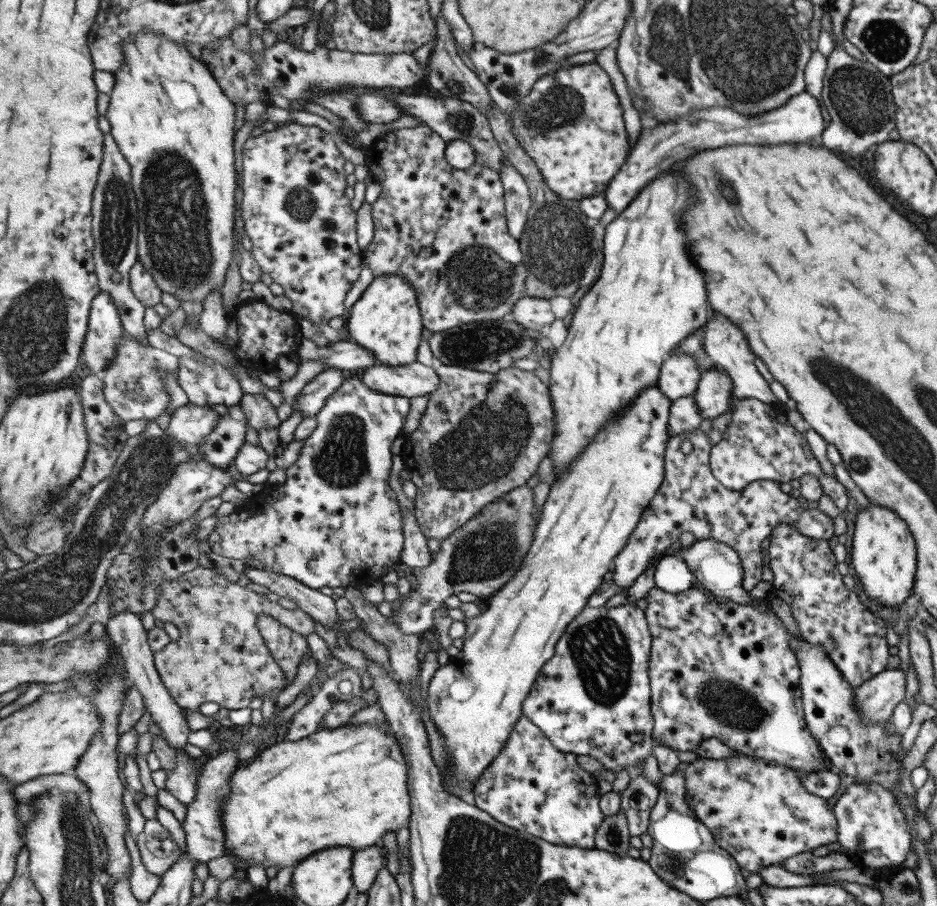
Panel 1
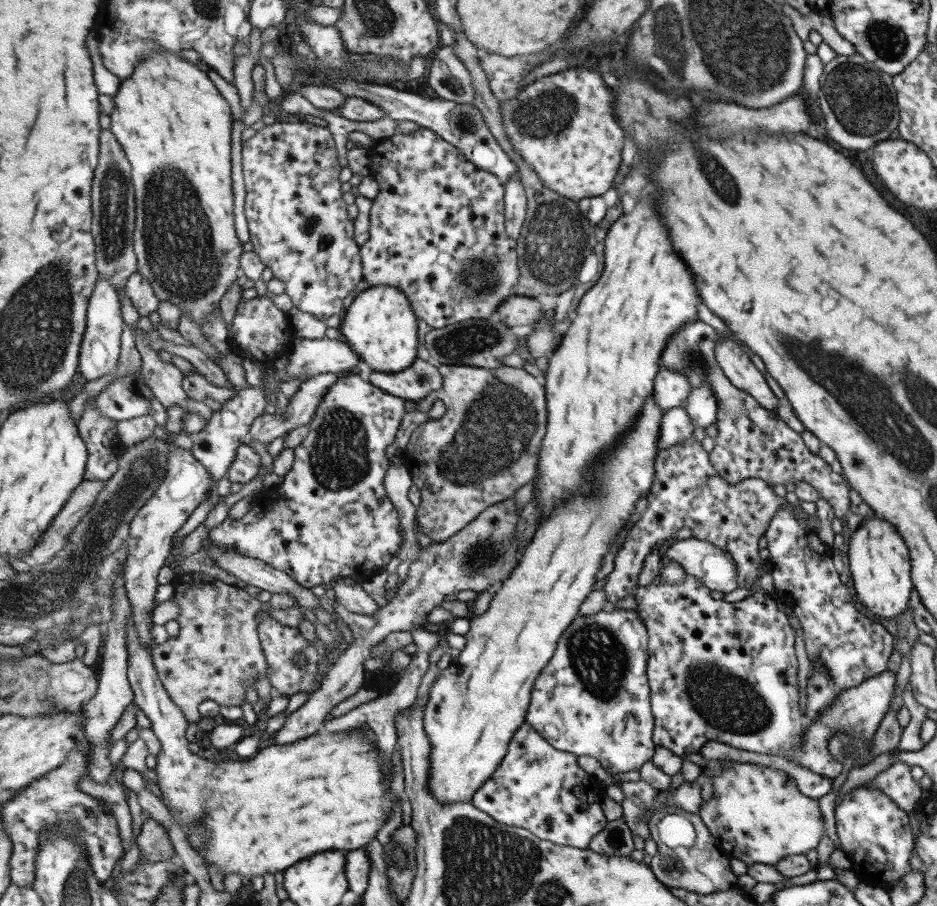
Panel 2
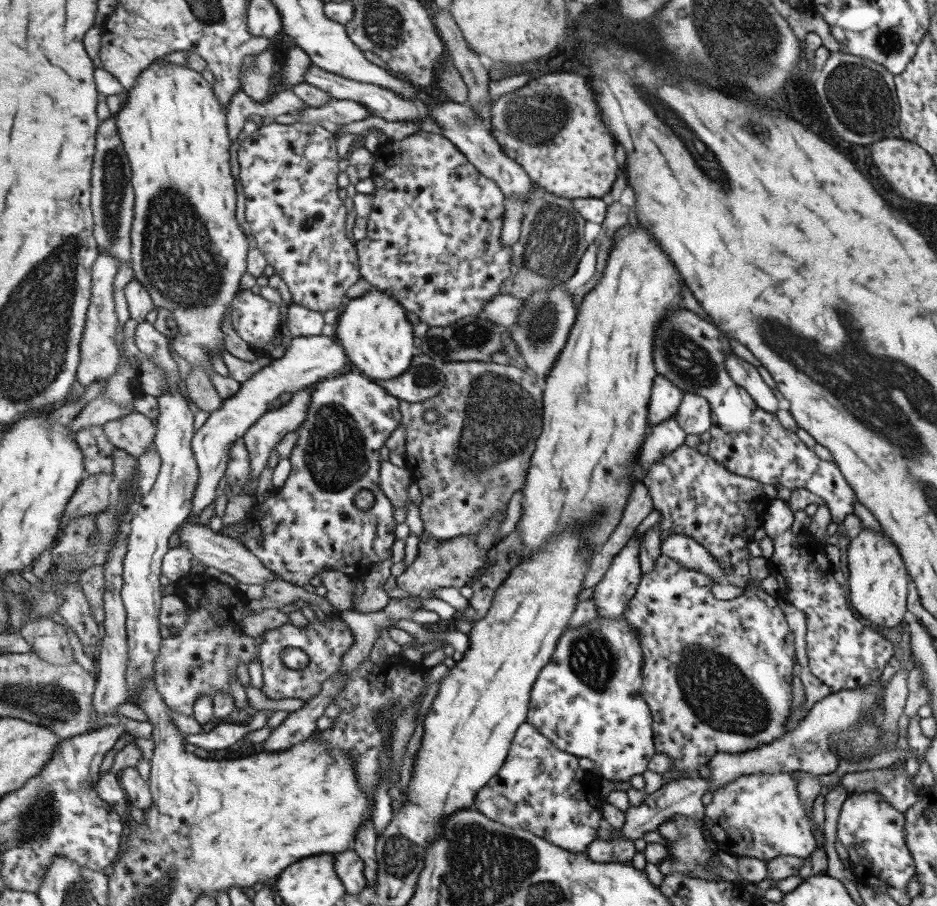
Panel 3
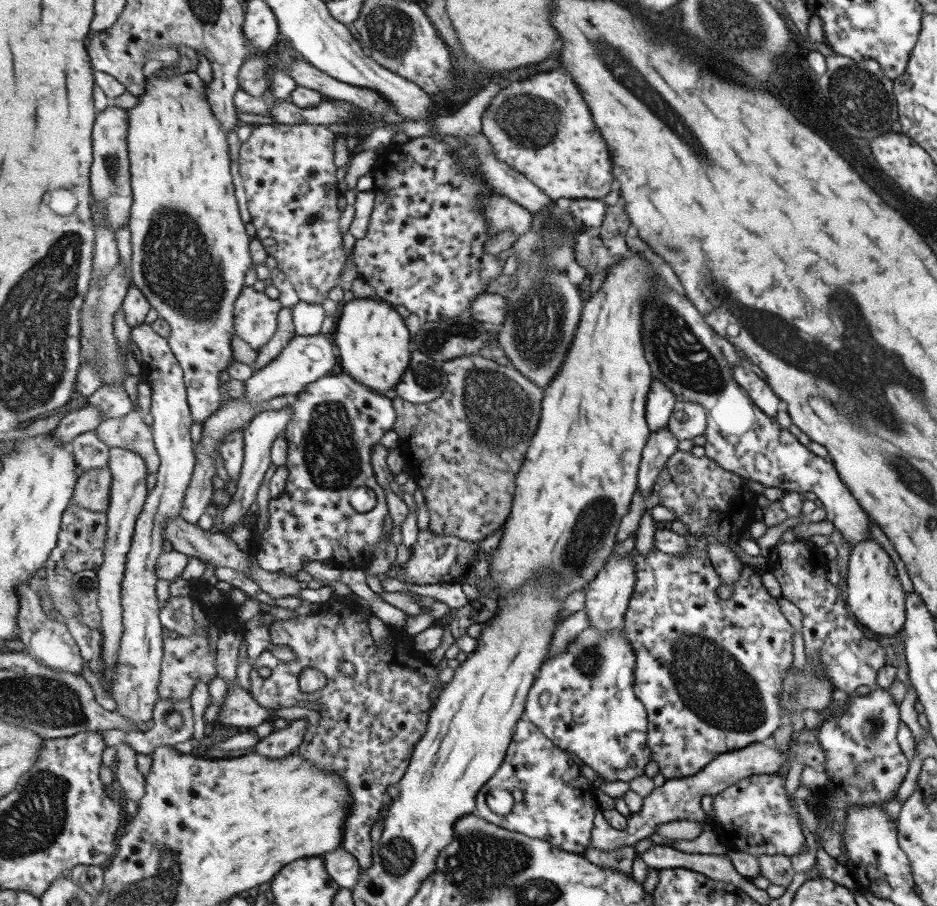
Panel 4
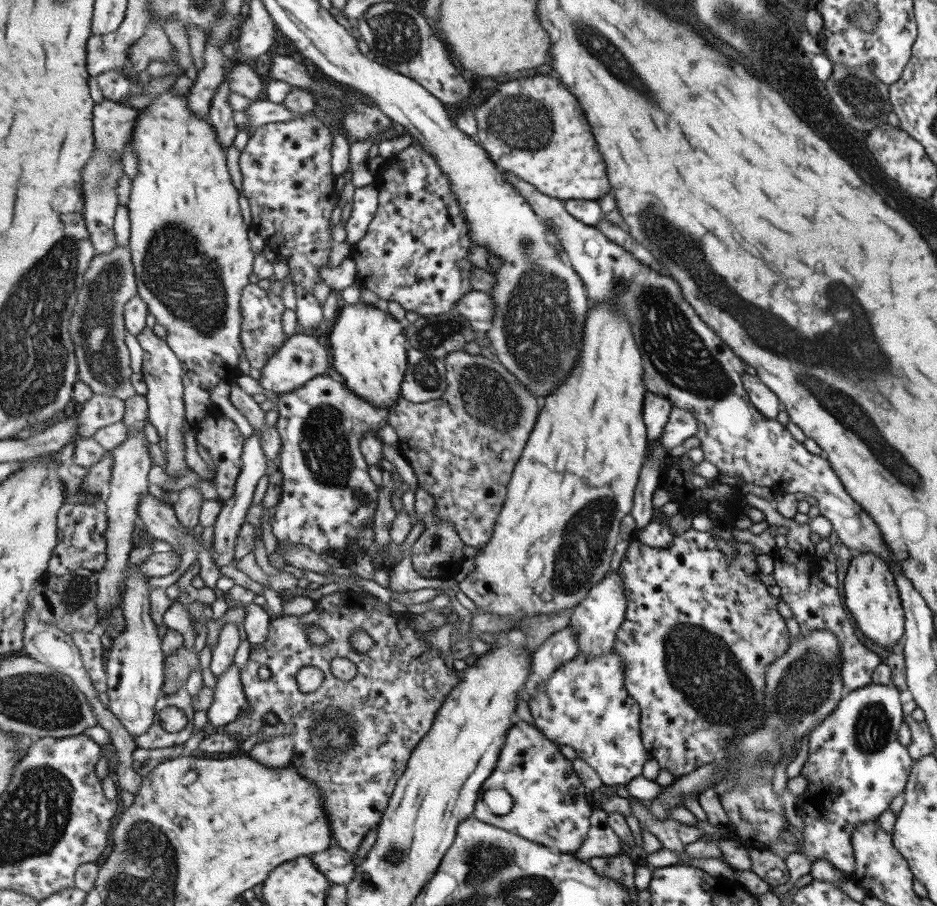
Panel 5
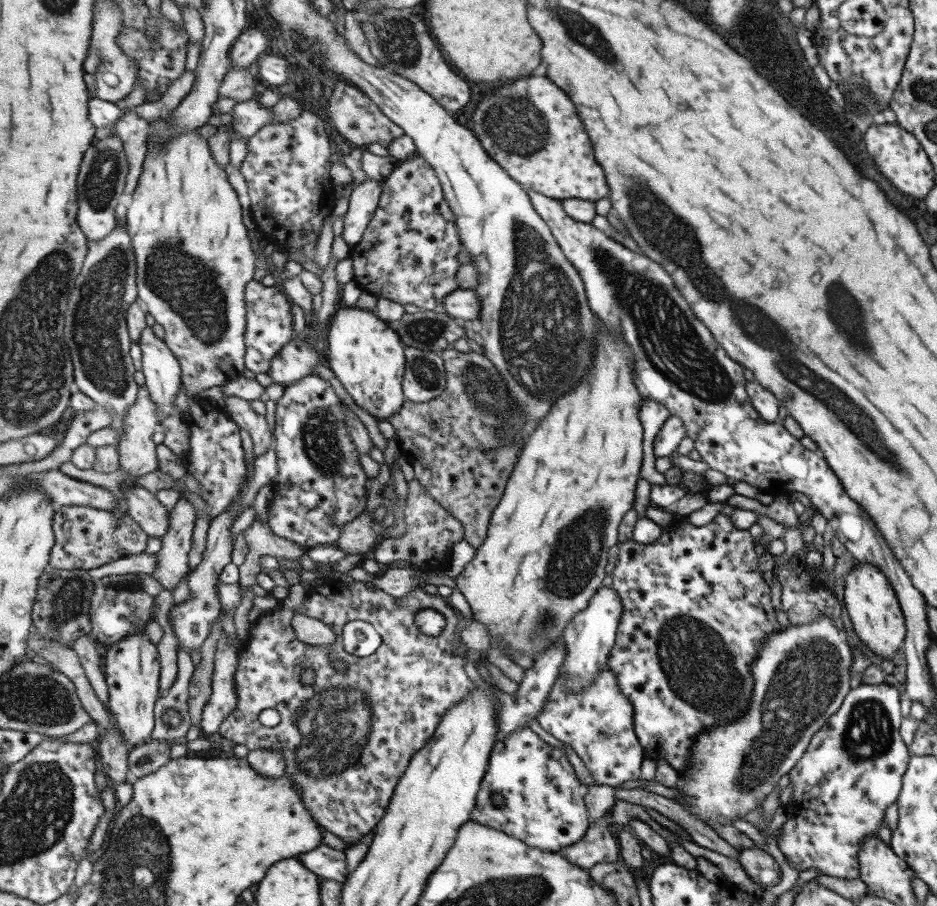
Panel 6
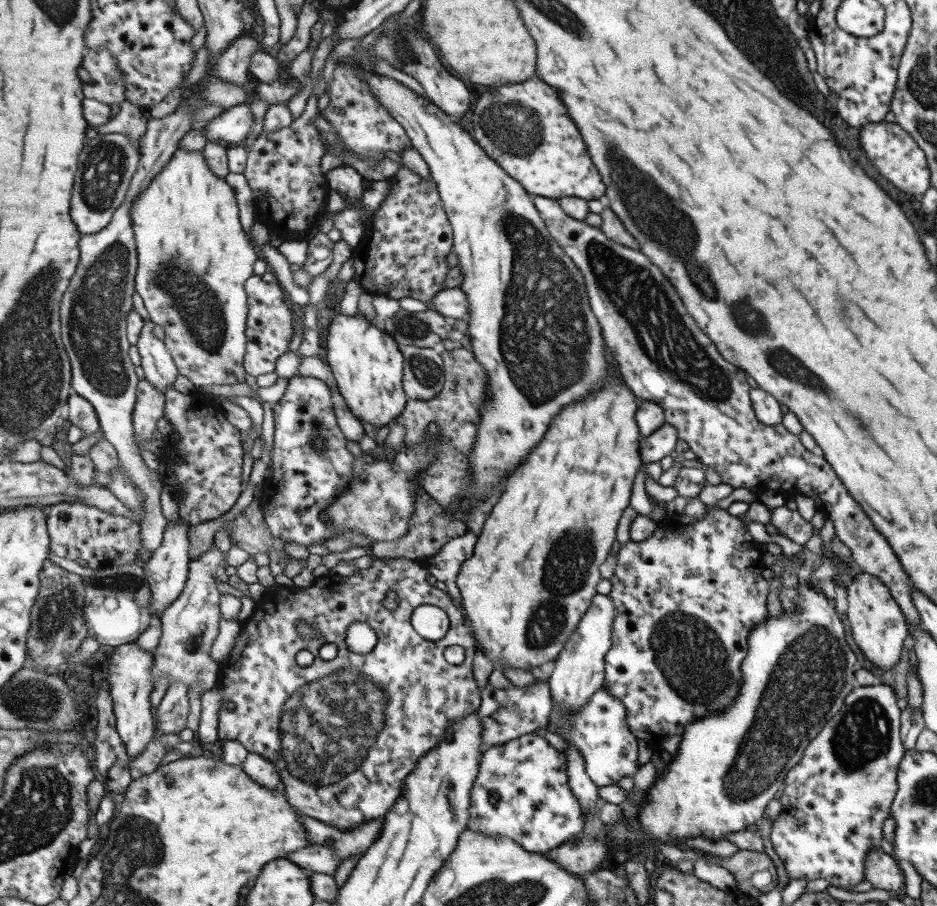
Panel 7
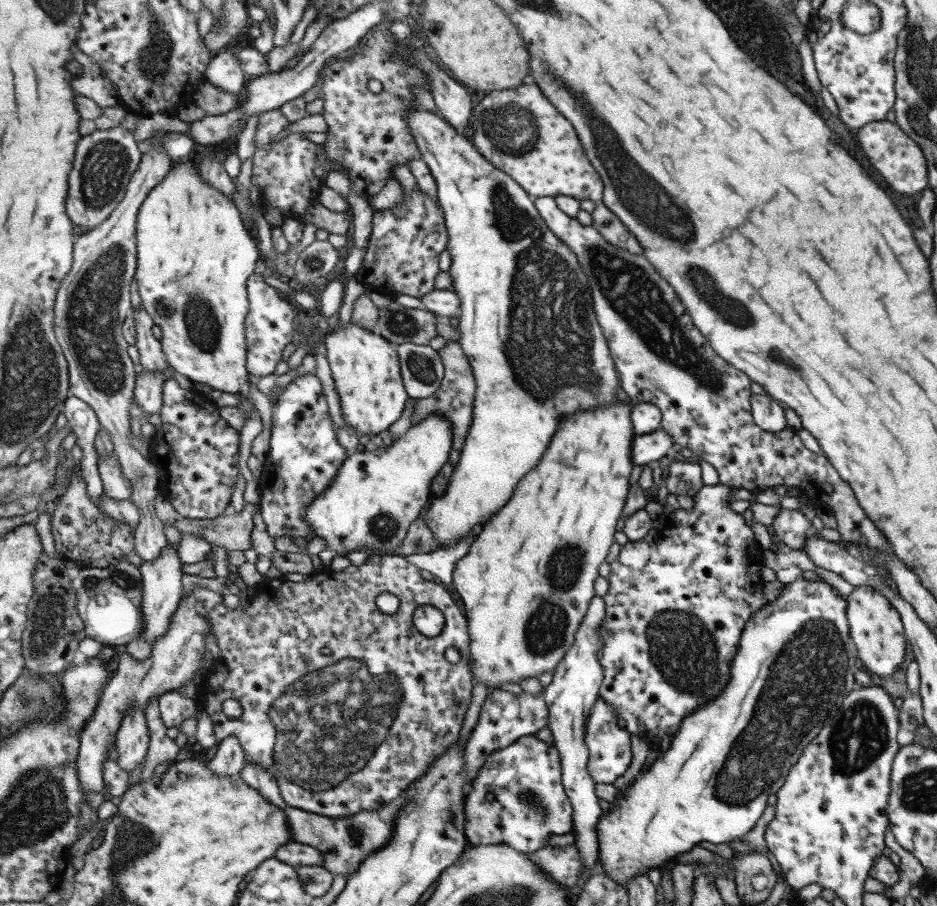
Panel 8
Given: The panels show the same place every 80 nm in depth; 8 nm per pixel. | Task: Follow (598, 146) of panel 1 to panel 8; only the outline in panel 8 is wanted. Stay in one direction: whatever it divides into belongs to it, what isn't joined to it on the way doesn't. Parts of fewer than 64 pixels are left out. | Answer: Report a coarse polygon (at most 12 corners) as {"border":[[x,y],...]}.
{"border":[[531,80],[475,107],[479,152],[533,198],[599,203],[571,122]]}

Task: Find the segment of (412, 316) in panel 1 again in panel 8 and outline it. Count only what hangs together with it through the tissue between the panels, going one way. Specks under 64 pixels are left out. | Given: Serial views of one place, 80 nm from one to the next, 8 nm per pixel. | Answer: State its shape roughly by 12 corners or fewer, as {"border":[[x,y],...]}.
{"border":[[354,321],[324,344],[347,424],[389,430],[410,399],[385,336]]}

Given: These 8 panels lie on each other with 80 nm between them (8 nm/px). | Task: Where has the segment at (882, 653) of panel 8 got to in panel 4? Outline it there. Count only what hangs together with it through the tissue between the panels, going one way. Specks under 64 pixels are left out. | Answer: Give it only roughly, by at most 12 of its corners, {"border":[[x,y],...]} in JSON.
{"border":[[875,540],[851,545],[845,602],[857,624],[902,632],[906,593]]}

